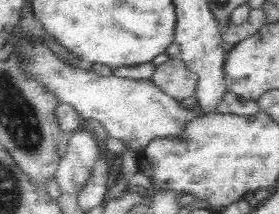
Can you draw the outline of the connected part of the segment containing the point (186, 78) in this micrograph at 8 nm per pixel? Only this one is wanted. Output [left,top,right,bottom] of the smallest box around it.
[152,57,198,102]

